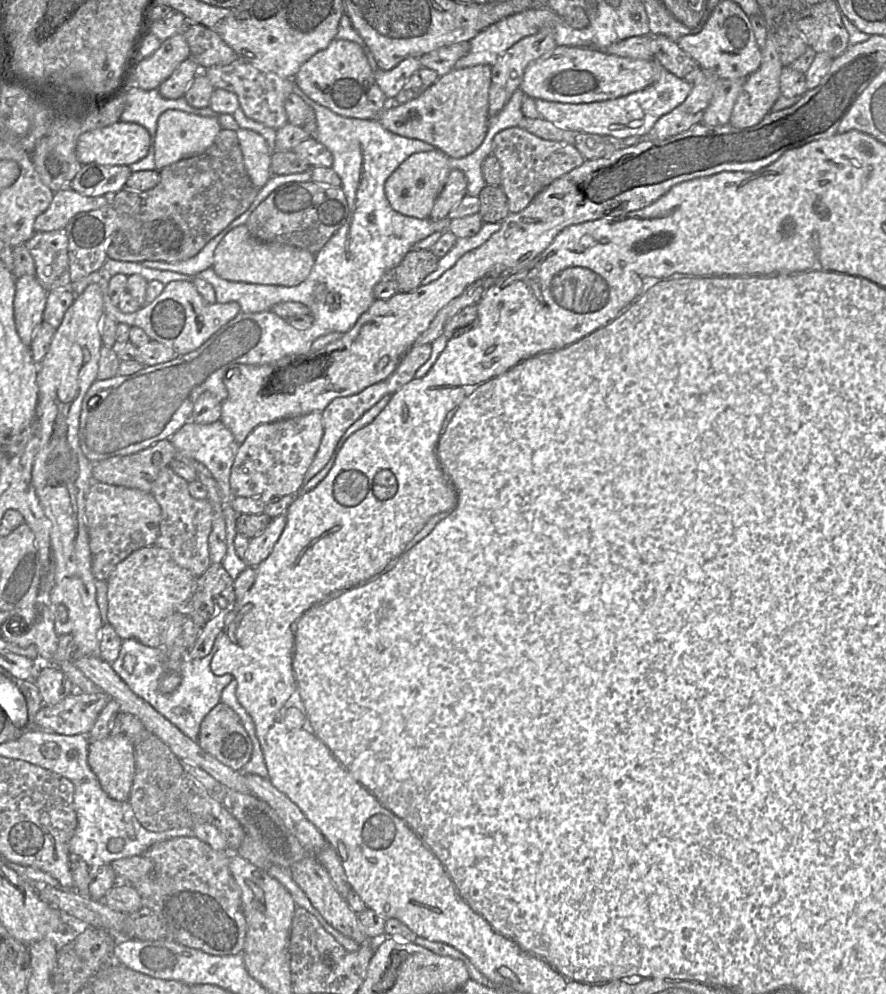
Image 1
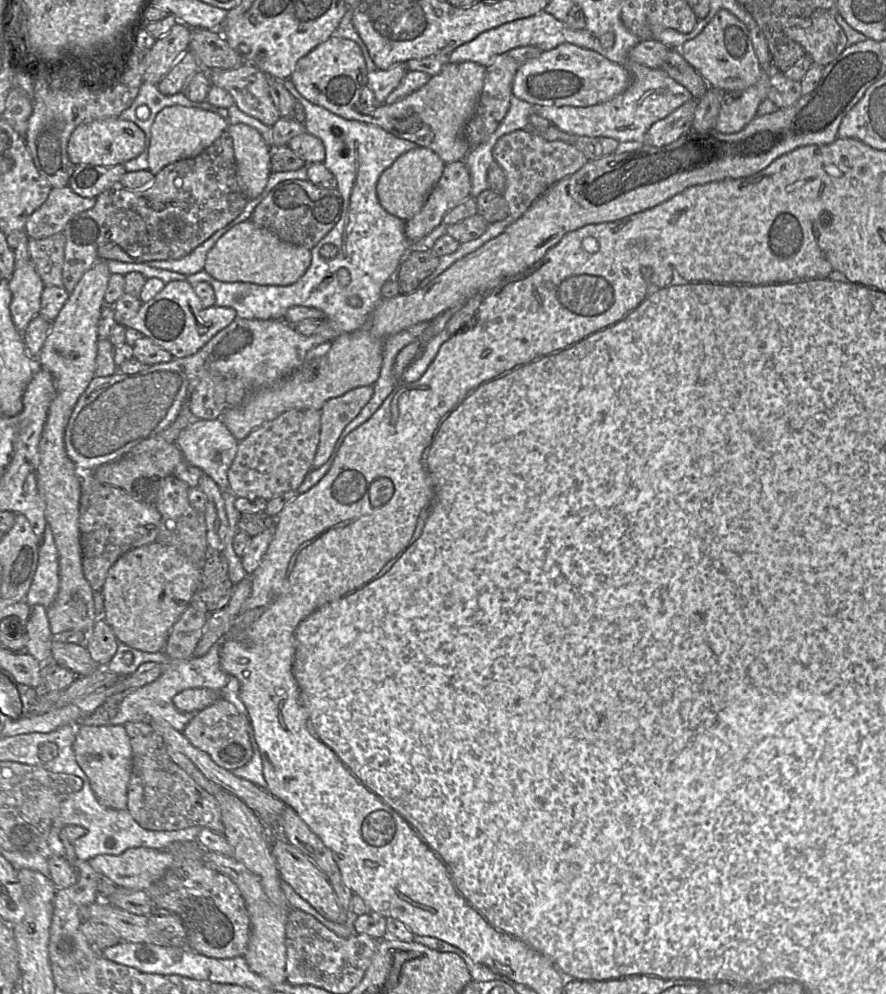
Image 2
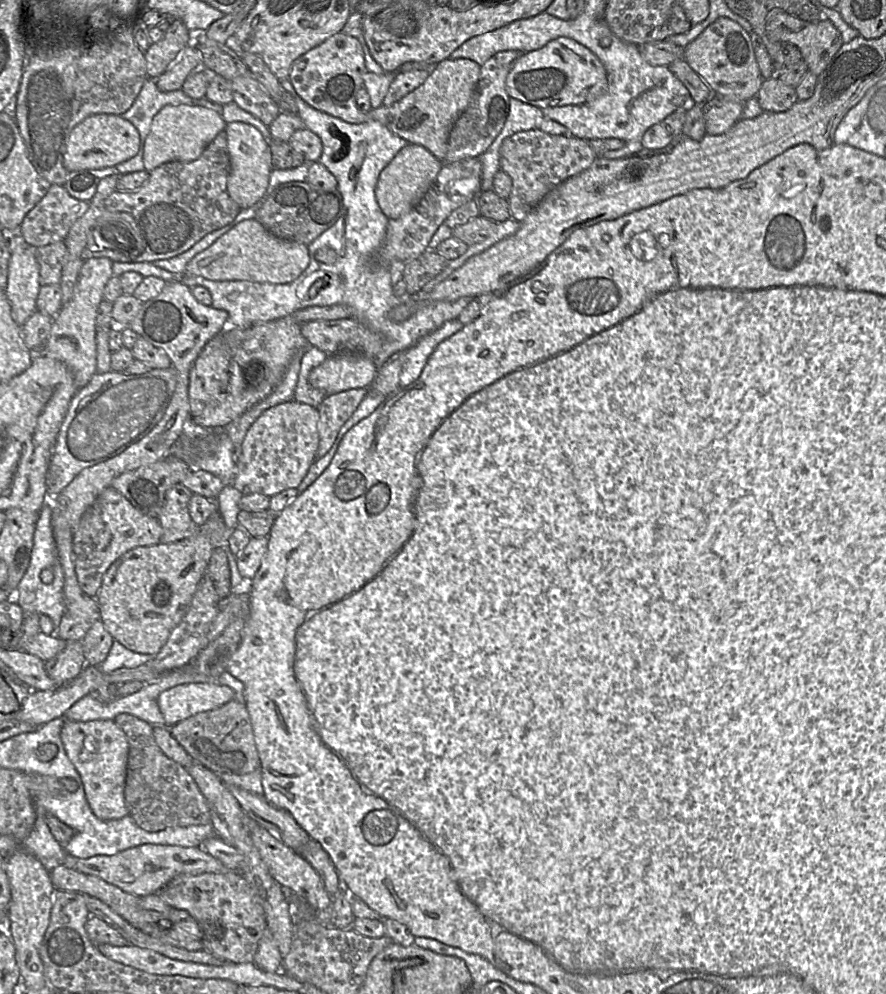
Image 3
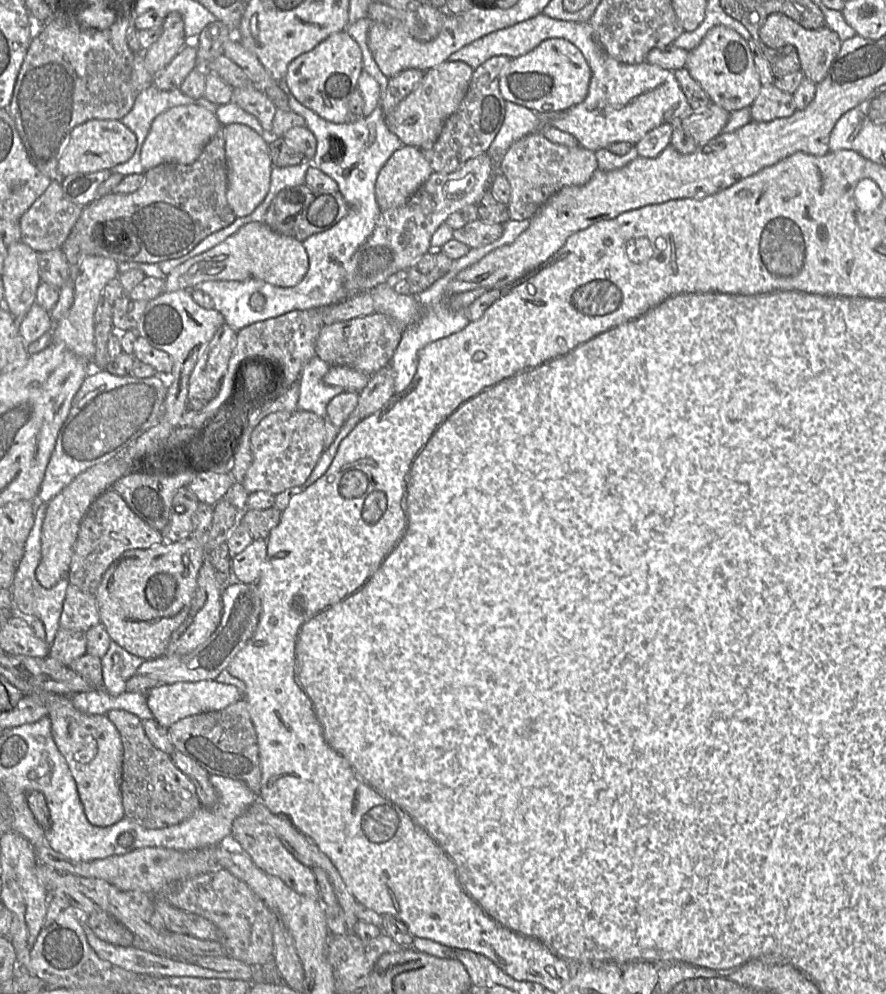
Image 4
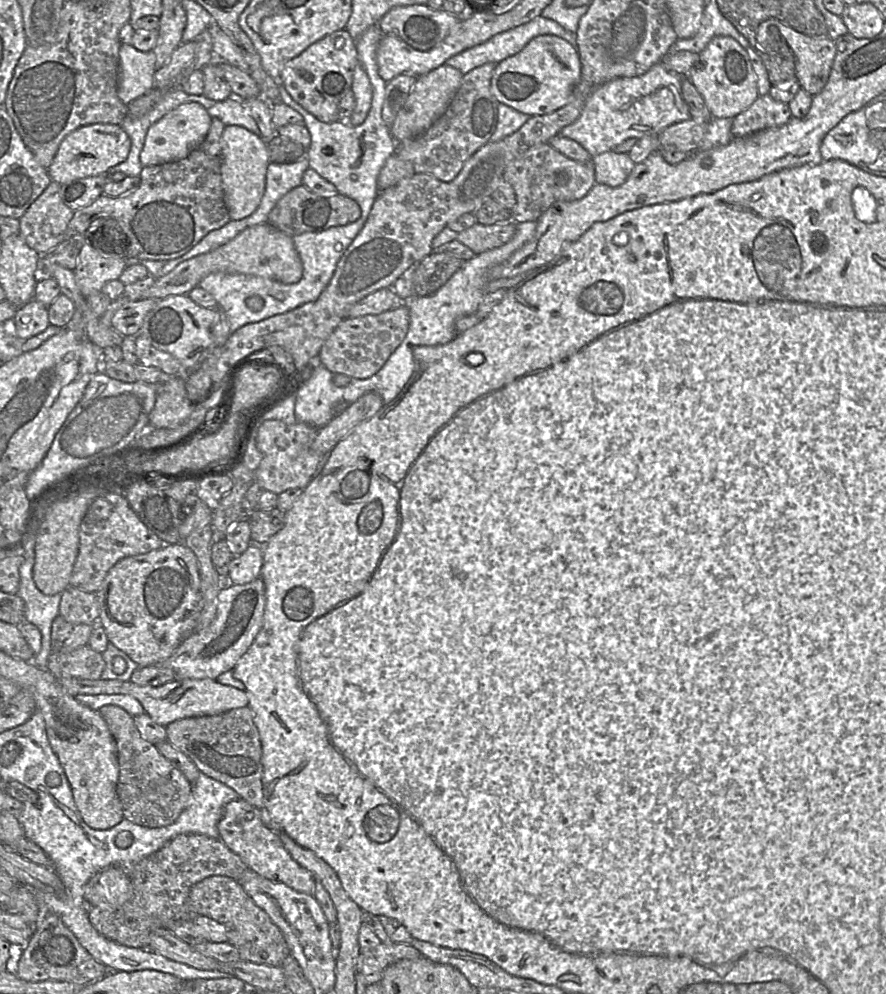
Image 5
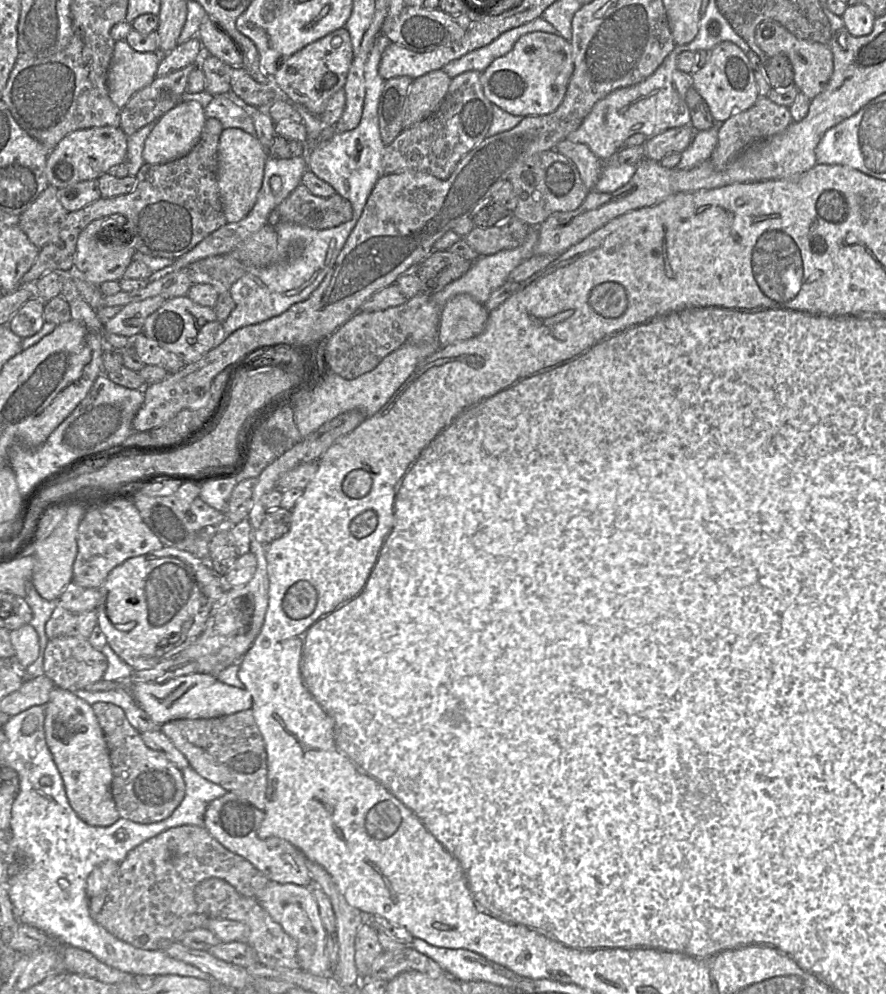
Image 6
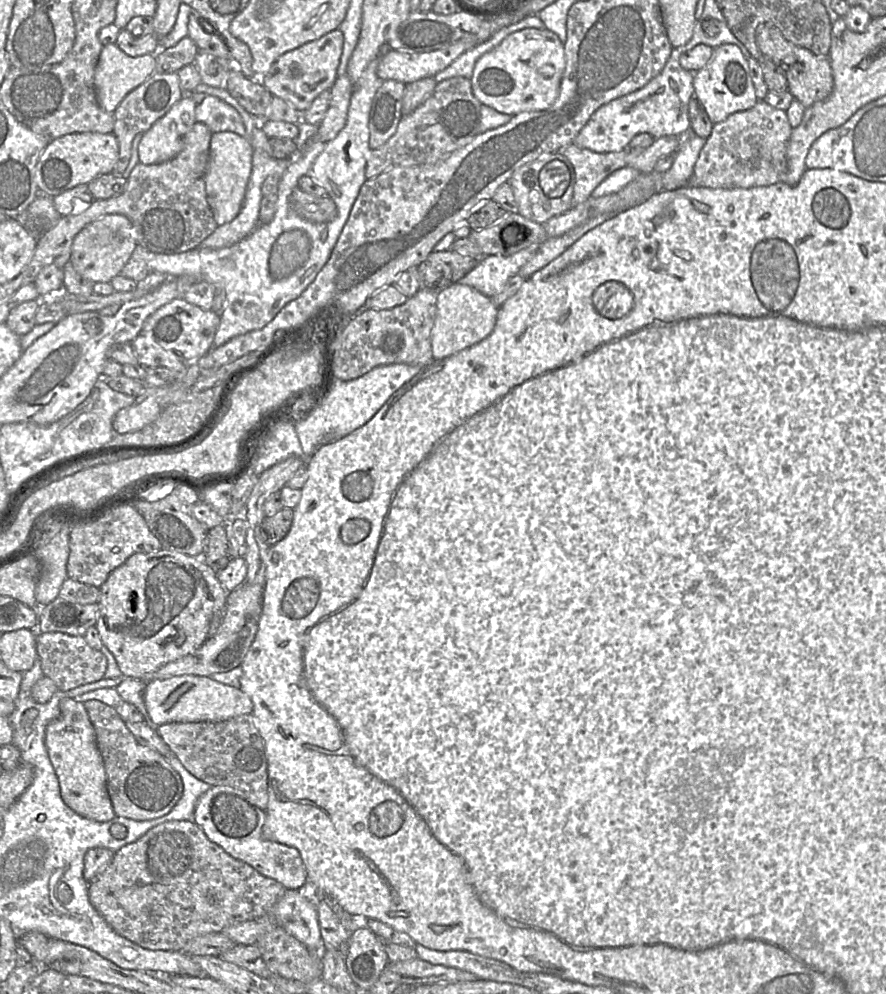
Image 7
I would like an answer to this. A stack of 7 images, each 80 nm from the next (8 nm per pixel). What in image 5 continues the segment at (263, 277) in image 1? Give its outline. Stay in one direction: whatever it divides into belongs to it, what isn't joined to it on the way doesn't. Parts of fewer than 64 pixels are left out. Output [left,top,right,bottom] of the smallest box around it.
[142,223,303,300]

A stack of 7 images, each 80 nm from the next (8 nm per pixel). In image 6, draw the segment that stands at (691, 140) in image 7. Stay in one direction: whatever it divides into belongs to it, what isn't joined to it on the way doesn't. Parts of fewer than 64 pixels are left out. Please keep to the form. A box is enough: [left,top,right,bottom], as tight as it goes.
[676,124,718,170]

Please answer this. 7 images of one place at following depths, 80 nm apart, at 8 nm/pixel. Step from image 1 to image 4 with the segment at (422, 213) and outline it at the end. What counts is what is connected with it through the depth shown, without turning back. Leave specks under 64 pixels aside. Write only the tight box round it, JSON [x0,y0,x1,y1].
[375,146,432,211]

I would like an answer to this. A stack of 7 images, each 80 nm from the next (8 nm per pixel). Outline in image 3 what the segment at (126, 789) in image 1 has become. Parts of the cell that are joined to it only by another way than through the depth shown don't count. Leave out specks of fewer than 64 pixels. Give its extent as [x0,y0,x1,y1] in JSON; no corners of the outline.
[60,718,129,821]

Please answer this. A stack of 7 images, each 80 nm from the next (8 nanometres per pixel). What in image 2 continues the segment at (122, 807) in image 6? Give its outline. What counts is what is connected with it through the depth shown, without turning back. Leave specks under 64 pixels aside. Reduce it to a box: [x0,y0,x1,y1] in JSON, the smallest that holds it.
[123,721,224,835]

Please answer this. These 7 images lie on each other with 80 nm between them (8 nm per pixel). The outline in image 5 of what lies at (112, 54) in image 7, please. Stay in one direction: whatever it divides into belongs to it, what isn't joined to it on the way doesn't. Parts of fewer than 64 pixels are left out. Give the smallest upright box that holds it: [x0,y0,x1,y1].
[118,44,156,105]

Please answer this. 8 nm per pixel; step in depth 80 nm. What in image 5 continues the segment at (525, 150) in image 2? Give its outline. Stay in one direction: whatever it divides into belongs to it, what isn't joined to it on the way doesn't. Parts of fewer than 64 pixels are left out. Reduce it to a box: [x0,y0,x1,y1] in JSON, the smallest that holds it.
[503,143,596,223]

